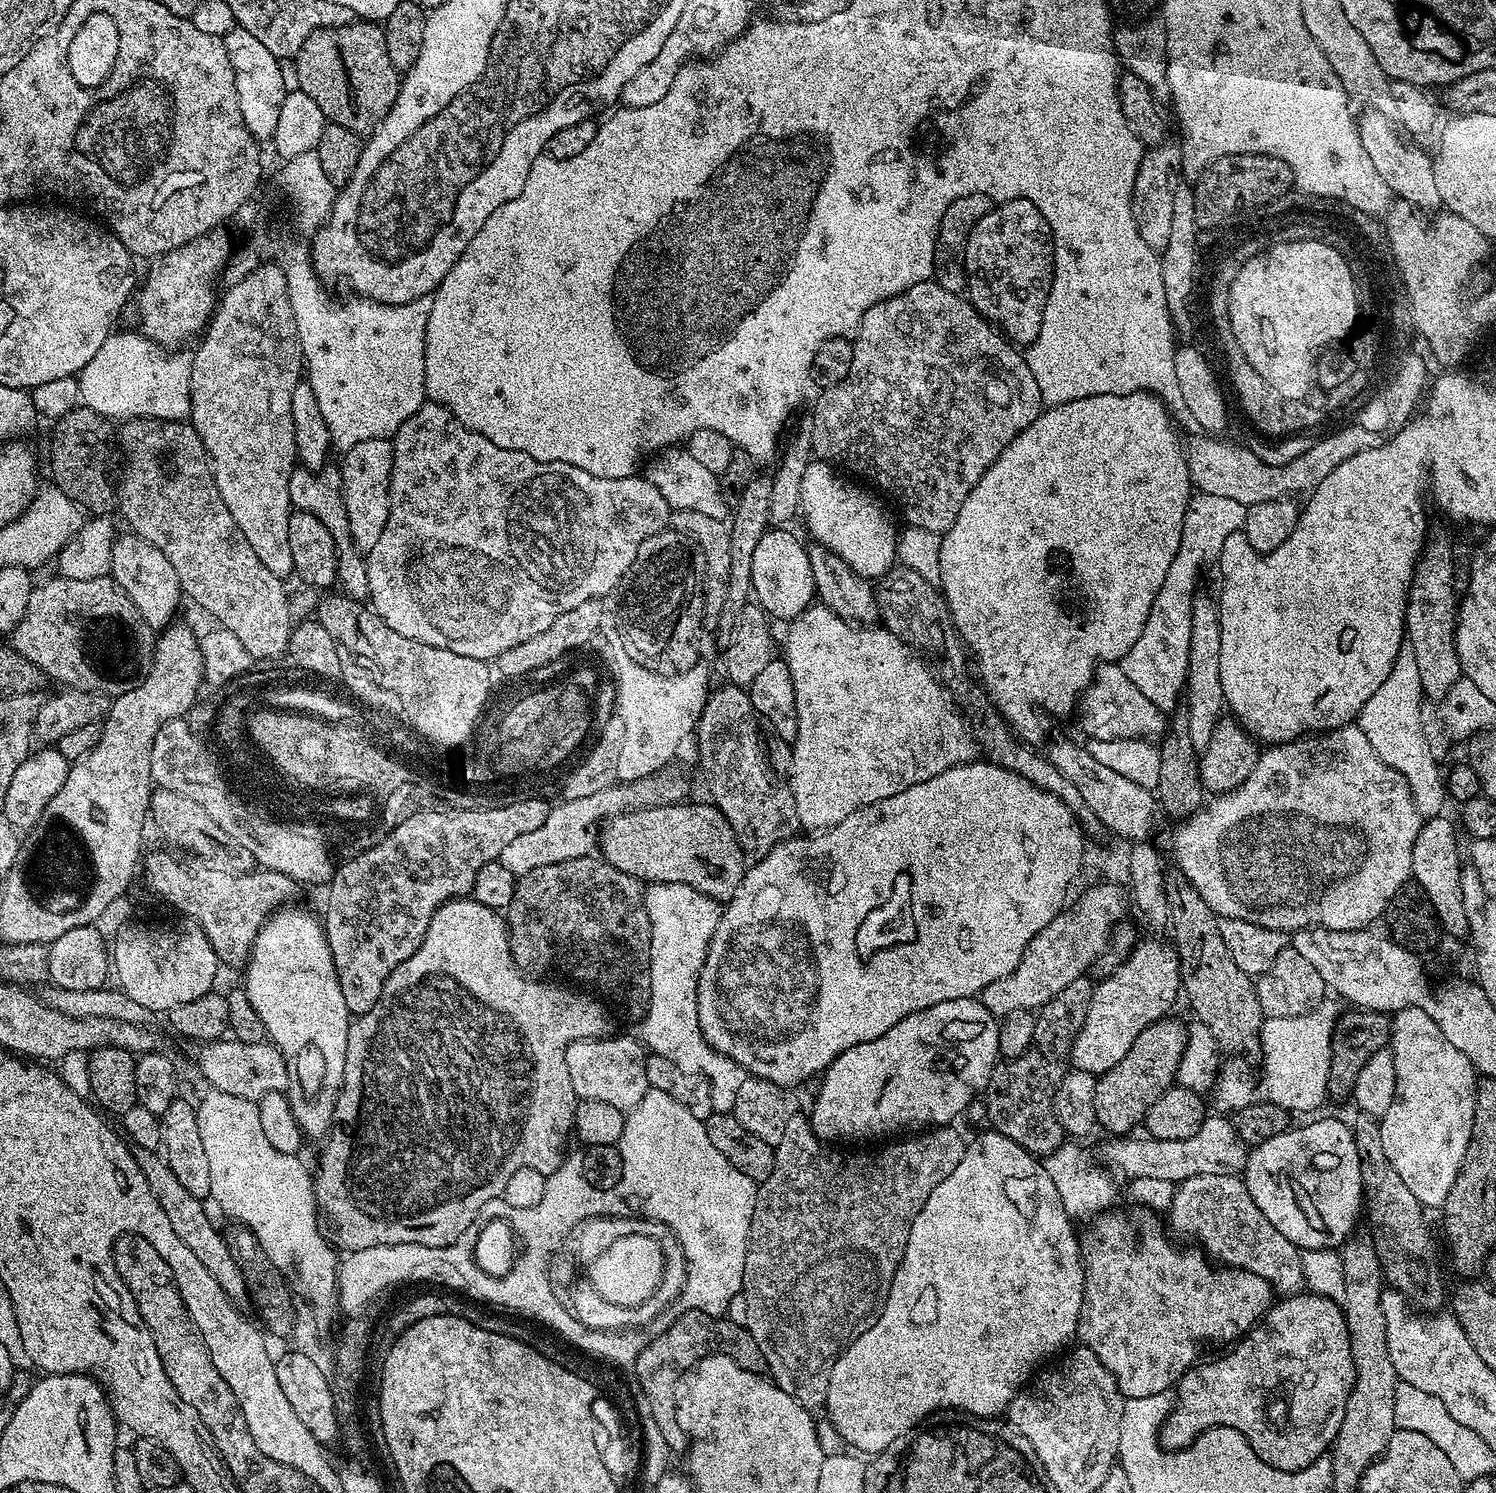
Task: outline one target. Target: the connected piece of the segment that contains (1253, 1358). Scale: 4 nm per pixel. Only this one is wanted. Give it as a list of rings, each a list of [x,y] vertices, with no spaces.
[[[1298,1294],[1281,1300],[1284,1301],[1281,1304],[1280,1301],[1273,1303],[1268,1313],[1249,1332],[1245,1332],[1241,1339],[1235,1341],[1234,1347],[1228,1350],[1233,1350],[1233,1352],[1228,1352],[1218,1360],[1210,1361],[1209,1364],[1197,1363],[1176,1381],[1172,1411],[1169,1412],[1164,1424],[1160,1427],[1158,1439],[1161,1448],[1165,1450],[1186,1448],[1207,1428],[1233,1428],[1238,1430],[1238,1434],[1242,1434],[1246,1438],[1246,1442],[1252,1447],[1254,1454],[1258,1454],[1258,1458],[1262,1458],[1262,1462],[1266,1462],[1283,1472],[1302,1470],[1306,1466],[1310,1466],[1310,1462],[1314,1462],[1319,1456],[1323,1456],[1329,1451],[1332,1441],[1336,1439],[1338,1434],[1338,1426],[1342,1426],[1344,1407],[1350,1398],[1352,1388],[1356,1384],[1356,1367],[1352,1361],[1352,1347],[1348,1341],[1348,1320],[1344,1316],[1343,1307],[1337,1301],[1325,1296]]]

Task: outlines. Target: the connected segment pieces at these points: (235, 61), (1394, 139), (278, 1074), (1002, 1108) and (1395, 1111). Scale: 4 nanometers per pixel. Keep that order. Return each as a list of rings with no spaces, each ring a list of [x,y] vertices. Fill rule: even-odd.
[[[239,26],[224,35],[224,45],[226,54],[230,54],[230,66],[234,66],[234,86],[238,86],[238,107],[242,110],[242,122],[246,122],[246,130],[250,130],[250,134],[258,142],[271,141],[274,129],[278,127],[278,114],[282,110],[286,91],[284,72],[280,69],[283,68],[281,61],[277,60],[274,54],[270,54],[270,50],[266,50],[266,46],[262,46],[262,42],[258,42],[258,38],[250,34],[250,30]]]
[[[1364,110],[1361,113],[1358,116],[1356,129],[1362,142],[1362,150],[1366,150],[1374,170],[1378,170],[1379,176],[1387,181],[1391,189],[1394,190],[1394,194],[1401,196],[1406,202],[1410,202],[1413,208],[1417,210],[1439,209],[1441,202],[1437,184],[1434,182],[1433,157],[1429,154],[1427,156],[1414,145],[1407,144],[1407,142],[1412,142],[1405,139],[1398,131],[1397,125],[1389,117],[1382,115],[1381,112]]]
[[[221,1038],[207,1041],[199,1048],[198,1068],[215,1091],[258,1102],[268,1093],[284,1092],[289,1087],[288,1062],[271,1041],[244,1043],[235,1038]]]
[[[1087,975],[1074,978],[1070,986],[1058,990],[1050,1002],[1039,1008],[1035,1013],[1036,1025],[1030,1046],[1026,1046],[1018,1058],[997,1063],[982,1093],[984,1108],[992,1123],[989,1125],[1037,1158],[1056,1152],[1066,1140],[1064,1127],[1058,1122],[1054,1110],[1054,1094],[1066,1075],[1074,1038],[1078,1030],[1082,1030],[1082,1022],[1086,1022],[1086,1010],[1094,987],[1093,981],[1088,979]]]
[[[1404,1008],[1391,1017],[1392,1039],[1390,1053],[1394,1062],[1394,1073],[1397,1079],[1397,1092],[1390,1110],[1379,1117],[1382,1130],[1382,1147],[1390,1157],[1394,1170],[1406,1182],[1410,1194],[1418,1198],[1425,1209],[1439,1209],[1450,1194],[1450,1186],[1454,1186],[1454,1178],[1458,1178],[1462,1158],[1466,1158],[1466,1146],[1472,1137],[1474,1114],[1476,1113],[1476,1086],[1478,1073],[1473,1068],[1470,1058],[1462,1054],[1442,1034],[1442,1030],[1426,1014],[1426,1010]]]

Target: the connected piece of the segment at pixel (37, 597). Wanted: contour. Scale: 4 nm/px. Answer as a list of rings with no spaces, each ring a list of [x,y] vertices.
[[[57,575],[55,579],[45,584],[37,583],[33,587],[28,612],[10,633],[11,647],[38,666],[45,677],[60,683],[60,686],[93,692],[102,686],[102,682],[96,680],[80,660],[80,642],[74,642],[72,636],[88,636],[92,628],[108,628],[108,636],[142,636],[152,640],[154,630],[111,575],[98,578],[66,578]]]

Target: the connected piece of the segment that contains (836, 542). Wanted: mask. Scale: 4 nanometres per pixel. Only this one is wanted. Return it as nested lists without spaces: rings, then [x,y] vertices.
[[[813,459],[806,466],[806,474],[802,474],[800,499],[802,520],[808,523],[812,531],[811,539],[815,543],[838,554],[838,558],[842,558],[842,562],[846,562],[846,566],[852,567],[858,575],[879,578],[897,563],[898,528],[892,525],[891,518],[880,509],[879,502],[875,500],[877,497],[871,491],[863,492],[859,483],[843,478],[848,479],[825,460]]]

